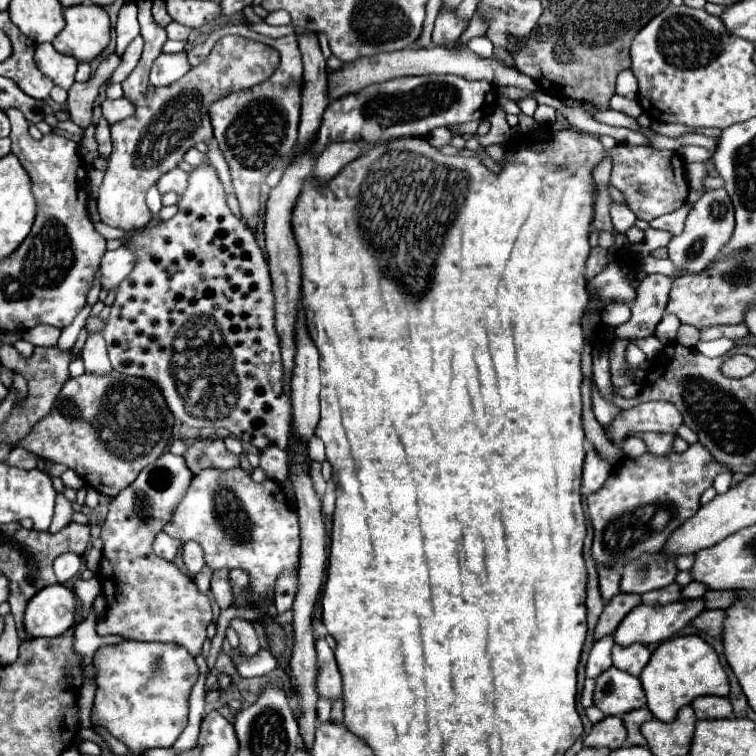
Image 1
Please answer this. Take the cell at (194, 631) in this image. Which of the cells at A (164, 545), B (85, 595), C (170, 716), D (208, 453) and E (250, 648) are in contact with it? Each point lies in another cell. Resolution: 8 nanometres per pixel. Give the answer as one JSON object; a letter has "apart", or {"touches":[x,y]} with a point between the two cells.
{"A":{"touches":[158,554]},"B":{"touches":[100,584]},"C":{"touches":[162,641]},"D":{"touches":[187,466]},"E":"apart"}

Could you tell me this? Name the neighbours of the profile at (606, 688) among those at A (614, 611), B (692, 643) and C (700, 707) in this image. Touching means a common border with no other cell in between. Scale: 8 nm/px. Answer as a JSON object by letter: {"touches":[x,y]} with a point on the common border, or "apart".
{"A":"apart","B":{"touches":[643,691]},"C":"apart"}

